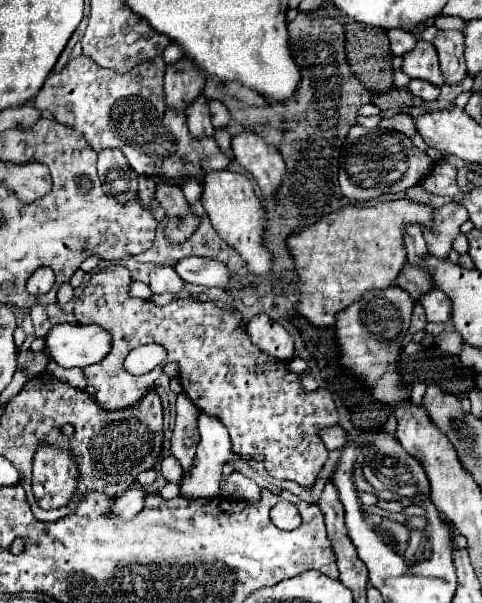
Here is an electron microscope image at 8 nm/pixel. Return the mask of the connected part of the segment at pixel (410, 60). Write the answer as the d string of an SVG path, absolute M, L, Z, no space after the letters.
M418 40L416 48L408 54L404 54L402 70L410 78L420 78L420 80L426 80L436 86L444 84L440 68L438 68L438 54L436 54L434 44L430 44L430 42Z

